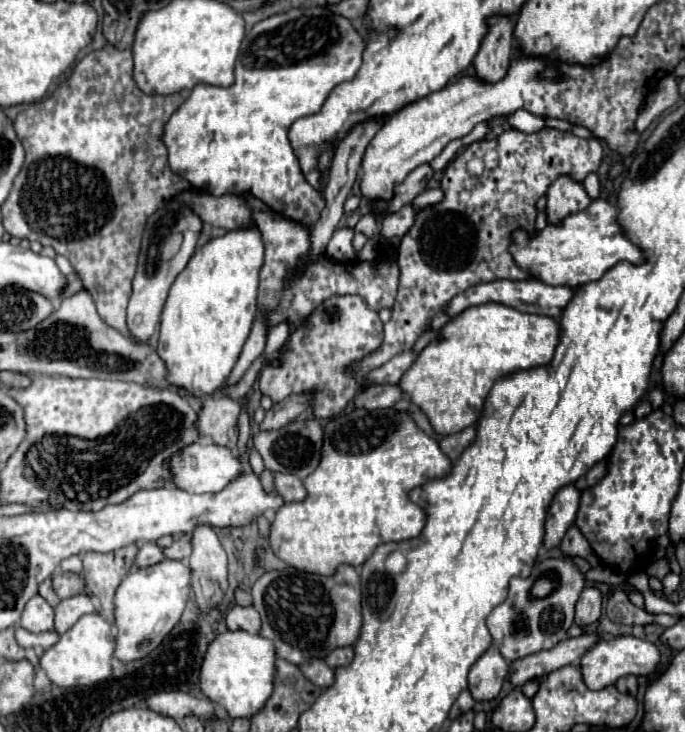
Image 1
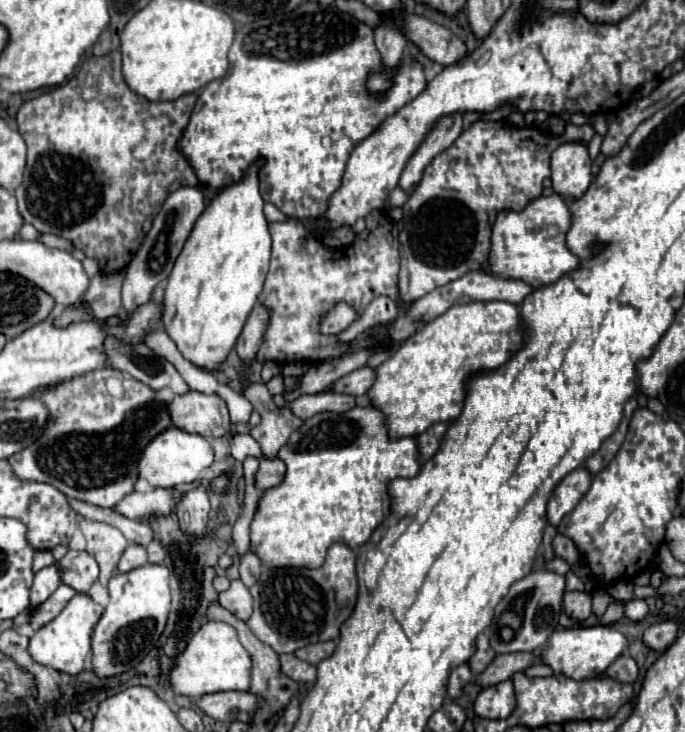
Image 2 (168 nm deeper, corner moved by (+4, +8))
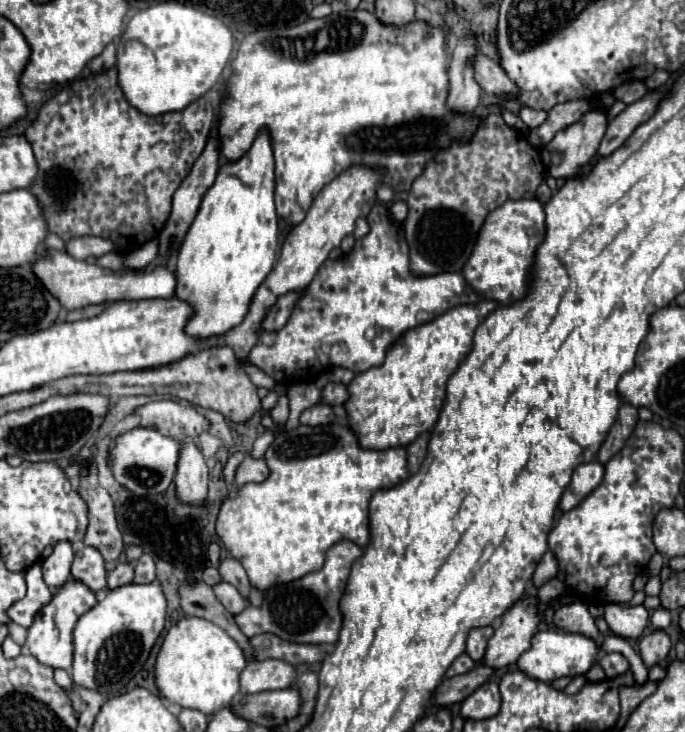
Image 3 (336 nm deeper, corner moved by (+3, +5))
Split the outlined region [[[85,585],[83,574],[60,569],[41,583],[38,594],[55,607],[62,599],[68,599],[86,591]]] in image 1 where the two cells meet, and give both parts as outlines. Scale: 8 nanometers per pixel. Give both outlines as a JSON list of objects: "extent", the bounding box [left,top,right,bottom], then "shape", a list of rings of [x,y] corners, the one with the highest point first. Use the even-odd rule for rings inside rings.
[{"extent":[52,569,86,599],"shape":[[[62,569],[52,575],[52,590],[59,599],[68,599],[81,592],[86,591],[86,582],[83,574],[72,573],[71,571],[64,571]]]},{"extent":[38,576,62,607],"shape":[[[49,576],[41,583],[38,594],[44,597],[47,602],[49,602],[52,607],[55,607],[59,604],[59,601],[62,599],[59,599],[57,594],[55,594],[55,590],[52,590],[52,576]]]}]

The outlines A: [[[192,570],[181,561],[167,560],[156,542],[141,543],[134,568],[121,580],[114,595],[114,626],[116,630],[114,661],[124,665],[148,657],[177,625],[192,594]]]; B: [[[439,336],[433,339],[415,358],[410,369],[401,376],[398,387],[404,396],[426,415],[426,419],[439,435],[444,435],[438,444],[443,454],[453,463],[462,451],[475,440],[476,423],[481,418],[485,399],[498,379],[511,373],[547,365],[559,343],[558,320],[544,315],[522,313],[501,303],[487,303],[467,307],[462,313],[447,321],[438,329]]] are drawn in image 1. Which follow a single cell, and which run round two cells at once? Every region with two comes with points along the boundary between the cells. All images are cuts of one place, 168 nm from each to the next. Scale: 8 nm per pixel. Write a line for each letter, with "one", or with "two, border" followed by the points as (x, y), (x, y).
A: two, border (164, 560), (146, 567), (134, 568)
B: two, border (475, 426), (467, 426), (457, 432), (444, 436)

